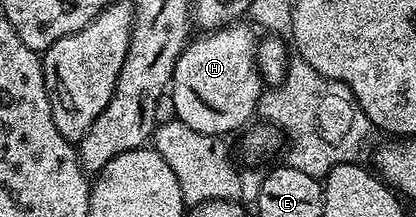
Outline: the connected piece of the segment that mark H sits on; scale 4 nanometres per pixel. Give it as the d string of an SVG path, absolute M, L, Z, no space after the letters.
M243 22L228 24L226 28L217 28L206 34L199 34L196 40L194 37L177 58L177 66L171 75L169 100L171 96L171 104L175 107L174 119L189 126L191 130L197 130L209 136L223 138L227 136L226 132L237 131L238 133L248 123L246 120L251 115L253 117L256 115L259 97L265 91L263 77L259 75L259 69L255 63L256 47L257 36L254 36Z

